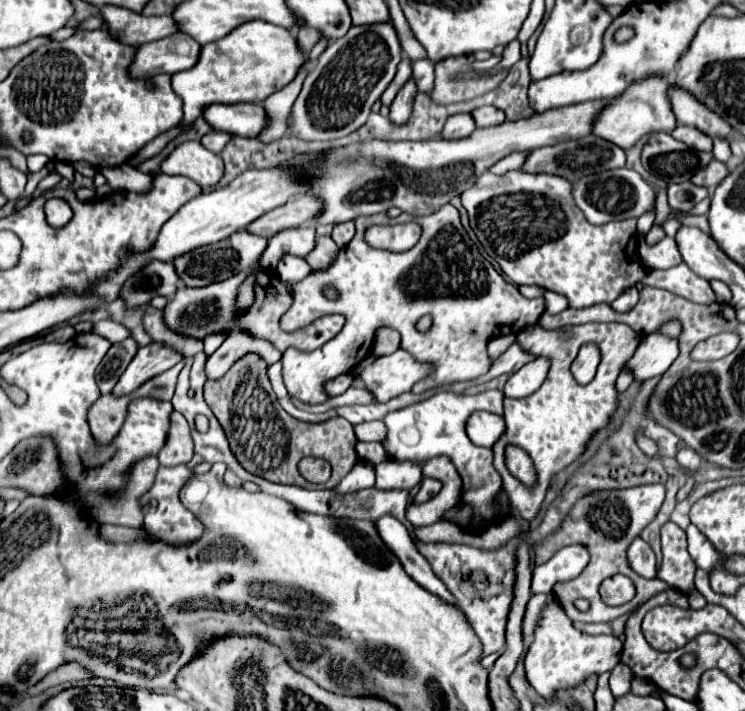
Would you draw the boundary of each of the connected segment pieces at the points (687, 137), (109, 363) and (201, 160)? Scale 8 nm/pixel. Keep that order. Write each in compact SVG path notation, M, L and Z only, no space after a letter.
M679 125L677 129L673 129L671 133L675 139L683 141L685 145L689 145L691 149L701 149L701 151L711 151L713 149L713 139L709 135L705 135L703 131L699 131L697 127L685 127Z
M127 337L125 341L111 345L111 349L103 357L101 365L97 367L97 385L99 385L101 393L111 393L113 391L121 373L127 369L127 365L135 357L137 349L139 349L139 345L133 337Z
M185 141L163 161L161 171L167 175L185 175L201 189L207 189L215 187L223 177L223 161L219 155L209 153L201 143Z

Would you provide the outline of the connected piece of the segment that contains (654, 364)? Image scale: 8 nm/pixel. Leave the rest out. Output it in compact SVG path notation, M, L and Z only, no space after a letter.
M651 333L641 339L637 353L627 361L627 367L635 373L637 381L643 381L663 375L677 357L679 357L677 339Z

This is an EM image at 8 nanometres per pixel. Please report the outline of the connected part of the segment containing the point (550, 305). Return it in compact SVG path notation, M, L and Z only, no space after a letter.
M545 291L545 301L547 301L547 313L551 315L569 309L569 301L565 299L565 295L559 295L555 291Z

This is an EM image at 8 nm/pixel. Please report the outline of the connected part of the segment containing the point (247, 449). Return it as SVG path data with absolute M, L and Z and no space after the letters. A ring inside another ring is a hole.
M247 353L237 363L233 363L233 367L227 371L225 377L221 377L217 381L207 379L205 401L211 407L211 411L215 413L215 417L219 419L221 427L225 429L231 451L237 455L237 459L243 463L243 467L269 481L289 483L289 485L297 485L303 489L331 489L361 461L361 457L355 451L357 437L355 437L353 425L349 421L339 417L339 419L329 419L325 423L313 425L313 423L297 421L281 409L281 405L277 403L277 397L271 389L269 377L267 377L267 363L261 357L257 357L255 353ZM243 377L255 377L255 387L253 389L249 387L249 391L241 391L241 419L237 421L233 401L235 401L239 385L243 383ZM307 455L321 457L331 463L333 473L325 485L307 483L299 475L297 463Z

